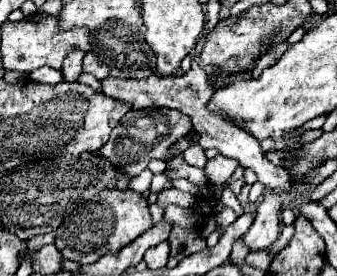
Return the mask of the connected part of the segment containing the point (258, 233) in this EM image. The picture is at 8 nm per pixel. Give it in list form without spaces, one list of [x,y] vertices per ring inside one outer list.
[[[269,193],[263,197],[255,221],[243,241],[251,251],[267,249],[279,237],[279,231],[281,231],[281,197],[279,193]]]

